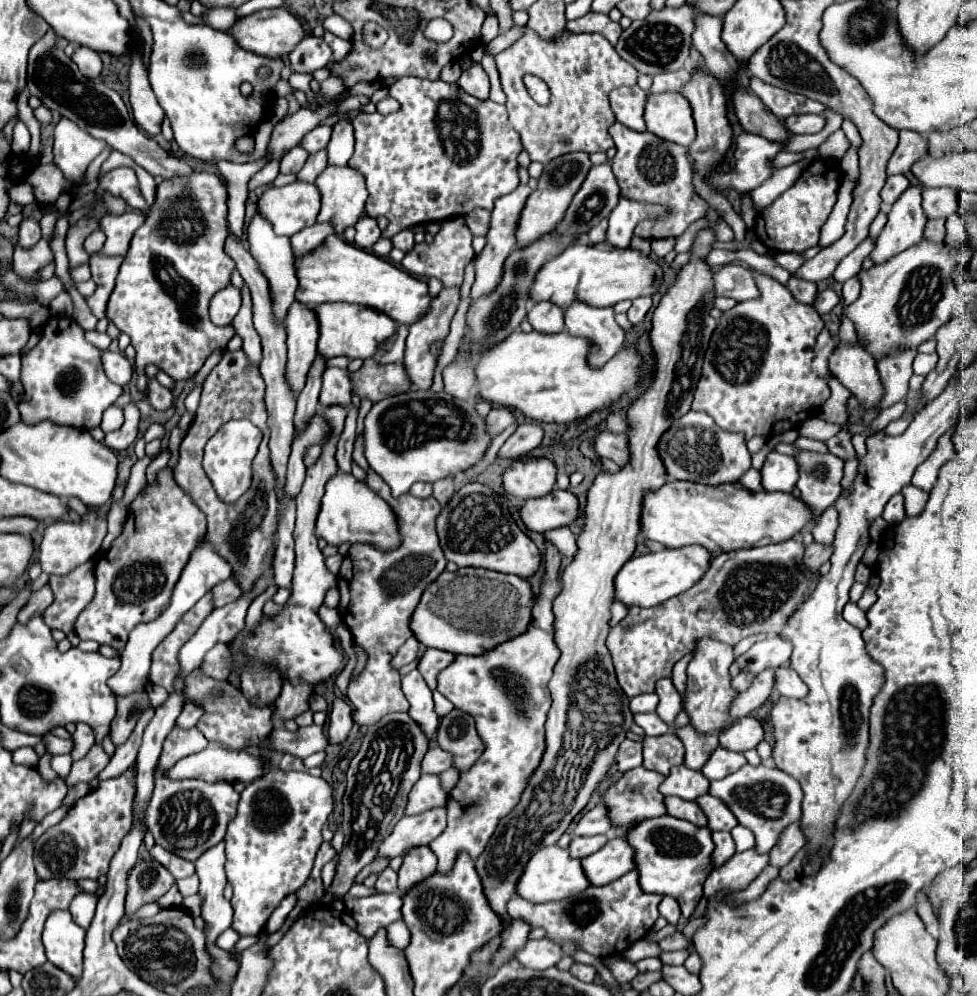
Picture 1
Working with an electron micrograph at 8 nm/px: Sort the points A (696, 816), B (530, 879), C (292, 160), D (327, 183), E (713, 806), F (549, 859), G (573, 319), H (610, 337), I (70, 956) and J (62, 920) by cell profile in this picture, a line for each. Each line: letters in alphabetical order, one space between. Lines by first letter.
A
B F
C
D
E
G H
I J

